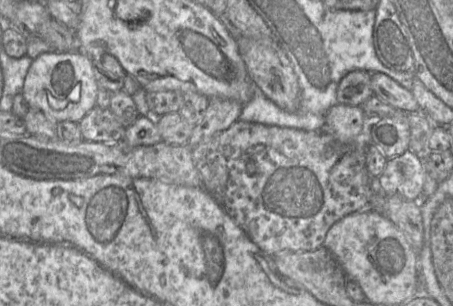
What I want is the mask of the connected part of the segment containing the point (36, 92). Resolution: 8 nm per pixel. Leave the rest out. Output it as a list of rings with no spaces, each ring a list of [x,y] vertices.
[[[79,51],[47,52],[40,54],[30,65],[25,77],[23,95],[30,107],[43,111],[60,121],[79,122],[97,106],[97,84],[91,59]]]

